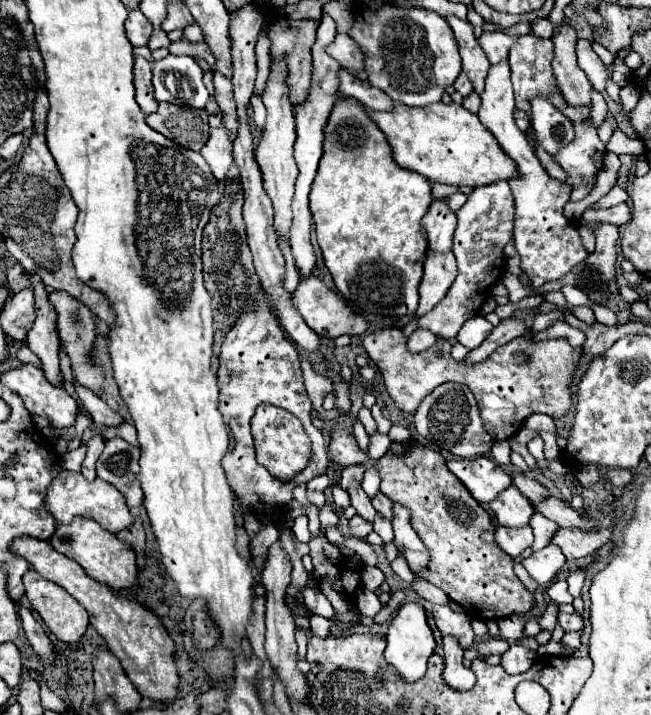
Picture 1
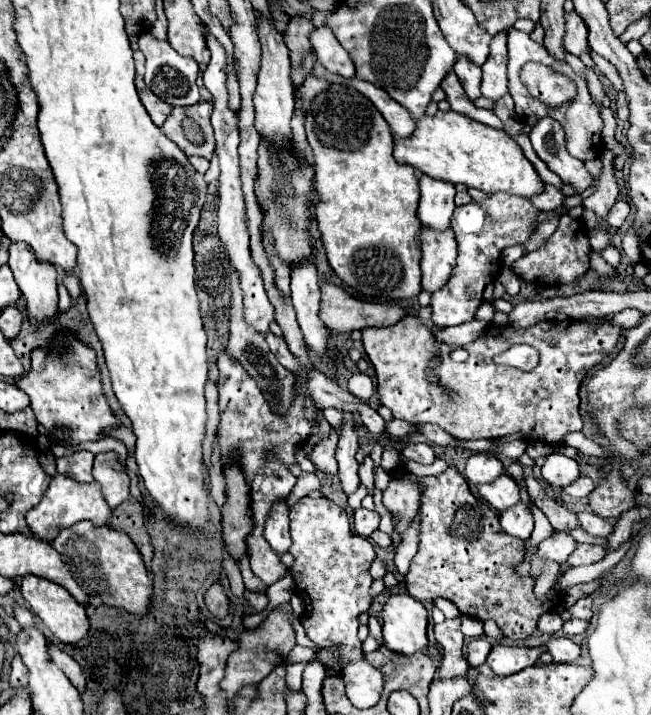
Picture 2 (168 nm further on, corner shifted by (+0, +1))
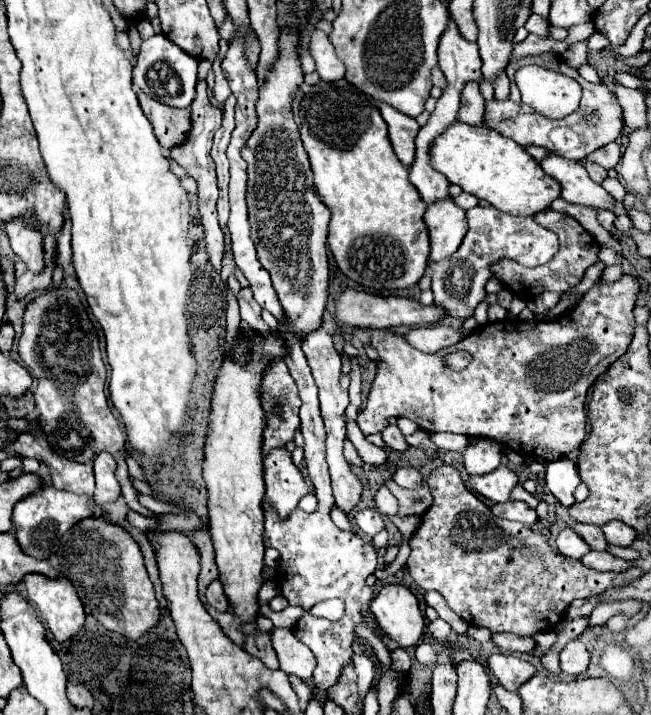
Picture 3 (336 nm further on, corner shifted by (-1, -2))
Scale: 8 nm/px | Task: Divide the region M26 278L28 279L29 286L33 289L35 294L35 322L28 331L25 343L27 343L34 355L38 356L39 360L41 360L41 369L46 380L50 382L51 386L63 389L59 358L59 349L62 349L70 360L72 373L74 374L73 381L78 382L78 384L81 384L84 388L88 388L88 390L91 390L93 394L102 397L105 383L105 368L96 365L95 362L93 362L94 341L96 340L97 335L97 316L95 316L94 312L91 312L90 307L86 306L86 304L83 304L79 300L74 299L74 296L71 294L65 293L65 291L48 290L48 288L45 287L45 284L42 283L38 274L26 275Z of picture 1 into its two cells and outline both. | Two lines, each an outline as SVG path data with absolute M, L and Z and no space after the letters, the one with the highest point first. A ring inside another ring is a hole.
M38 274L26 275L28 284L35 294L35 322L30 327L25 343L41 360L41 369L51 386L63 389L57 332L57 314L48 300L49 290Z
M49 290L48 300L54 308L54 313L57 314L57 332L60 345L70 360L72 373L74 374L73 381L78 382L84 388L88 388L93 394L102 397L105 383L105 368L93 362L94 341L97 335L97 316L95 316L94 312L91 312L90 307L74 299L74 296L65 293L65 291Z

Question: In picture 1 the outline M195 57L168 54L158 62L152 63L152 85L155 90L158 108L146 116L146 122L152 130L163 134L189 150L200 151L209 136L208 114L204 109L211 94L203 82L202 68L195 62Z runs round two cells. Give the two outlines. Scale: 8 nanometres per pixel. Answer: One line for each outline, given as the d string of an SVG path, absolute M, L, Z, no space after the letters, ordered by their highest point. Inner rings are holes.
M168 54L152 63L152 85L156 101L204 109L211 94L203 82L195 57Z
M159 101L156 111L146 116L146 122L155 132L189 150L200 151L208 141L209 124L205 109Z

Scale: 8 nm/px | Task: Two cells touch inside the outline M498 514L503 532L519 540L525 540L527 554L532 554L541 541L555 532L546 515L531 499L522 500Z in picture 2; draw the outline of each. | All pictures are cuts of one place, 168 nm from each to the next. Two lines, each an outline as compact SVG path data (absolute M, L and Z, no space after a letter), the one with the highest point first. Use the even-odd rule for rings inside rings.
M528 499L528 504L530 509L532 510L532 516L535 522L534 529L530 538L525 540L527 554L532 554L534 548L537 547L541 541L544 541L550 535L553 535L555 530L552 528L550 521L547 520L546 515L544 515L543 511L535 505L535 501Z
M522 500L519 504L504 509L498 514L503 532L519 540L528 540L530 538L535 522L528 501Z

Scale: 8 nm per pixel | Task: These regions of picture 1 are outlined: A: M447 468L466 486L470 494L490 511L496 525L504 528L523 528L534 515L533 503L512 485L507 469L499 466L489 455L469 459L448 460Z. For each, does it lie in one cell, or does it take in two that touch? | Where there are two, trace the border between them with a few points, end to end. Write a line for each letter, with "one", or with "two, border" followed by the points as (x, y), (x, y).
A: two, border (510, 484), (488, 505), (488, 509)

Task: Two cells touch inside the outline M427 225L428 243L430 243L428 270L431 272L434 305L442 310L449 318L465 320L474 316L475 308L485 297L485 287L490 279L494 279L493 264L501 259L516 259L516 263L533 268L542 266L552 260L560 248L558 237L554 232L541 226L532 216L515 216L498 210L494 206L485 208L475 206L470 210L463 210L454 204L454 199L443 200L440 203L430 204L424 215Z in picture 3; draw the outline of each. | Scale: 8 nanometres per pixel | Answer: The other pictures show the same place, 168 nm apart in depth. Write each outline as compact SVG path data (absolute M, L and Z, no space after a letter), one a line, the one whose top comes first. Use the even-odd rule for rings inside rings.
M450 198L430 204L425 211L424 223L427 225L430 243L429 262L439 263L455 255L467 234L466 211Z
M478 205L466 211L466 219L468 222L467 234L463 237L463 241L455 251L455 255L449 256L449 258L439 263L428 263L428 270L431 272L432 278L430 290L433 292L434 305L440 308L445 316L460 318L463 321L474 316L475 308L487 296L487 292L485 292L486 284L488 280L495 278L492 271L493 264L499 263L501 259L516 259L516 263L525 267L542 266L552 260L560 248L556 234L537 223L534 215L515 216L502 212L494 206L482 208Z

